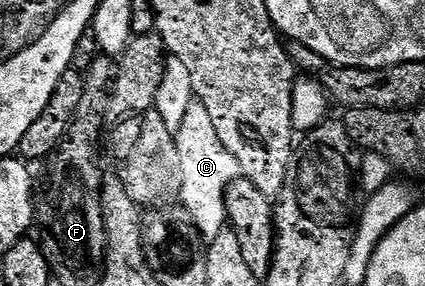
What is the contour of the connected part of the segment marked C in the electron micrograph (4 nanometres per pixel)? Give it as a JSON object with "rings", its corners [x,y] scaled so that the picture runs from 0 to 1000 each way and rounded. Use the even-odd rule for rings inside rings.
{"rings":[[[459,357],[442,371],[414,486],[428,584],[424,710],[442,734],[478,843],[499,843],[508,832],[508,818],[534,808],[532,657],[546,633],[562,626],[560,570],[555,552],[546,552],[546,538],[536,538],[536,524],[527,524],[527,497],[518,497],[489,385],[480,385],[480,371],[471,360]]]}

